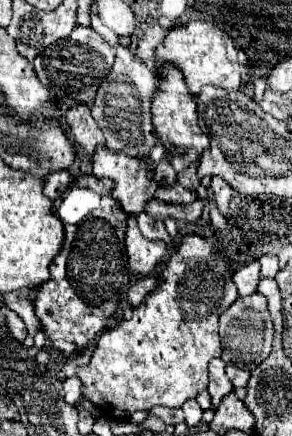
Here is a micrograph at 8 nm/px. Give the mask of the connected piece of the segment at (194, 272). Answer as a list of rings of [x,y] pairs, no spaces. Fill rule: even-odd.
[[[198,234],[182,236],[158,276],[158,286],[134,308],[130,320],[106,330],[96,340],[90,364],[76,370],[76,376],[82,380],[82,398],[110,418],[126,418],[136,410],[148,412],[154,406],[180,408],[188,398],[196,398],[198,392],[208,388],[208,362],[220,356],[218,318],[236,298],[238,290],[232,282],[232,268],[222,260],[214,244]]]

